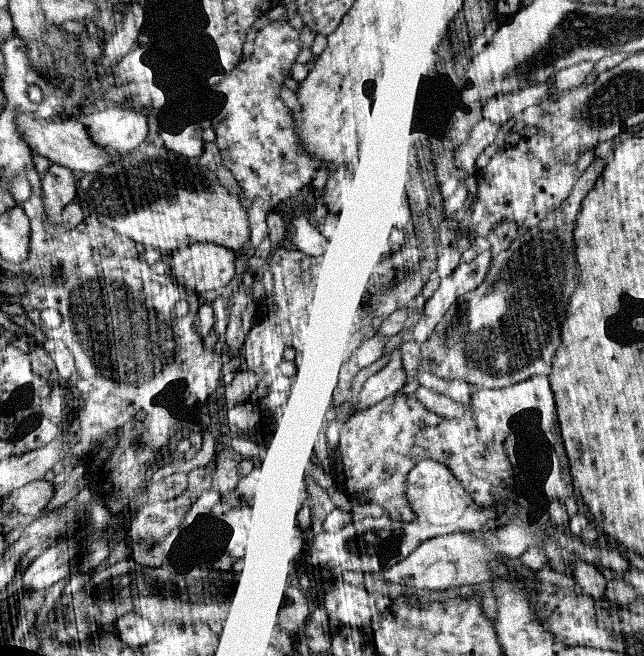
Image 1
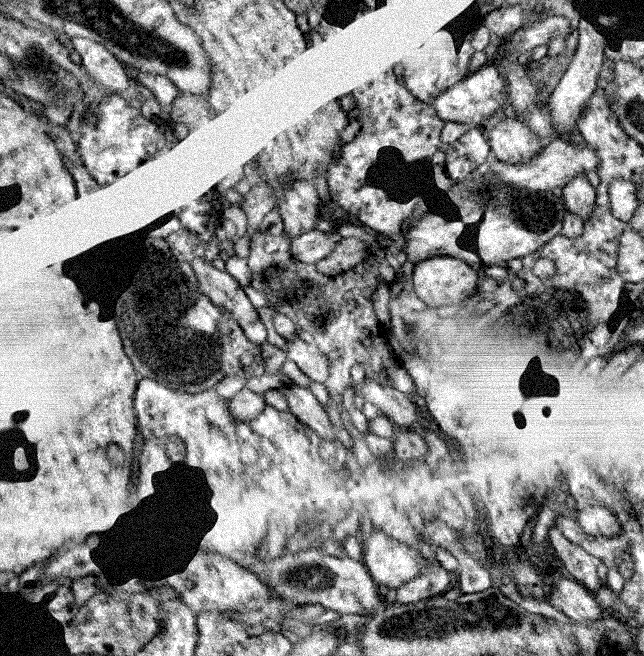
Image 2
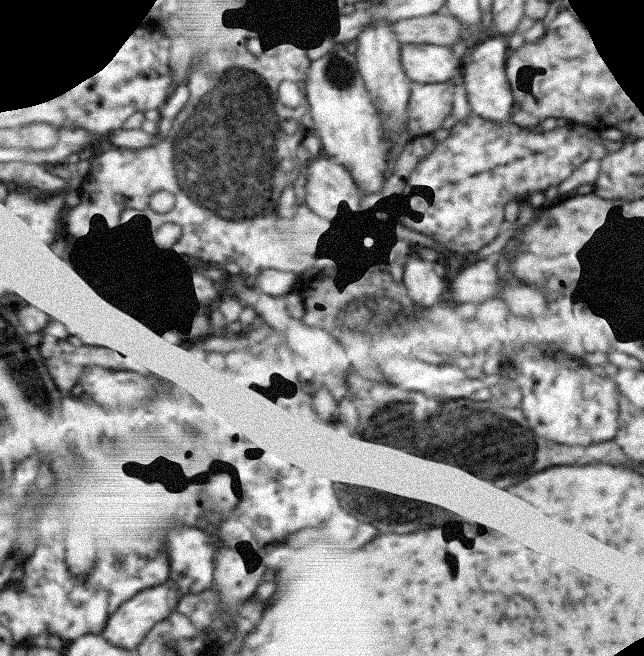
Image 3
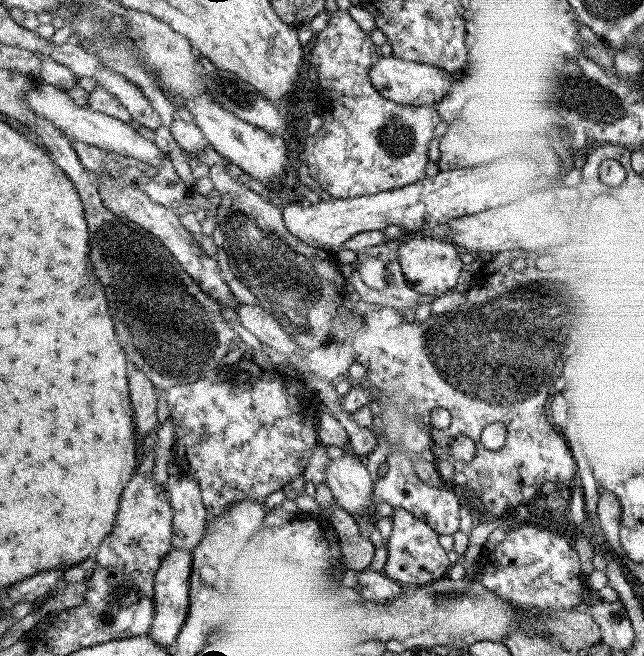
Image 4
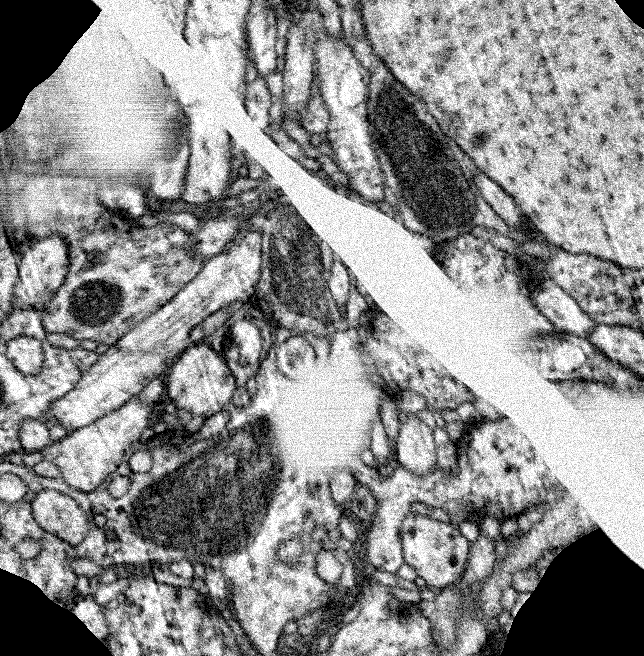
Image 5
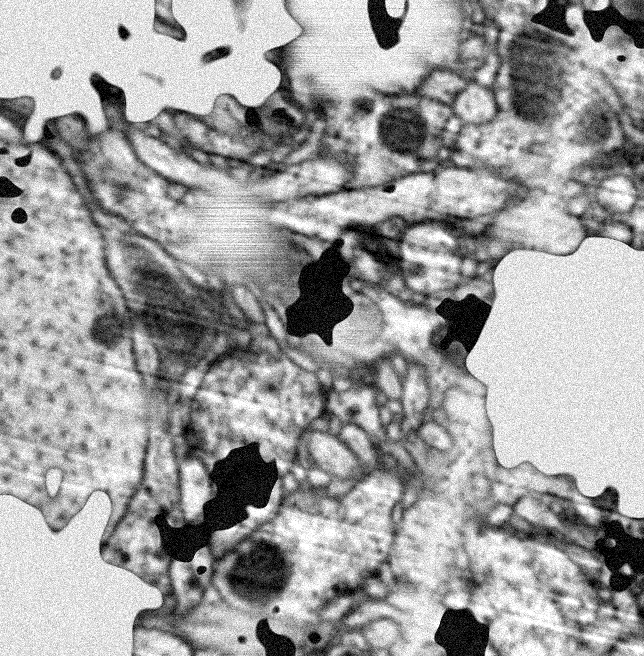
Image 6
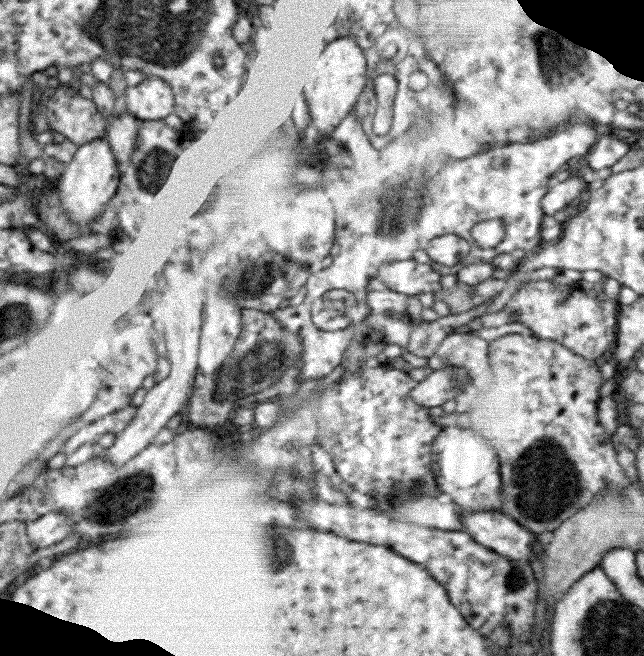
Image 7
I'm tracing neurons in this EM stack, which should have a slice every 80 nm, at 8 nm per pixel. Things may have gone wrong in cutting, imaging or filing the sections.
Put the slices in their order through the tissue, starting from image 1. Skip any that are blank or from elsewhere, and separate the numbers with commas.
1, 2, 3, 4, 5, 6, 7

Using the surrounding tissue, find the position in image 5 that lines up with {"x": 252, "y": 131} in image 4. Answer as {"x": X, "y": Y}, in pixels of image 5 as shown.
{"x": 196, "y": 164}

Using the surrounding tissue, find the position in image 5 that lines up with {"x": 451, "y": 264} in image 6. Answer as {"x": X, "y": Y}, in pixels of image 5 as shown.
{"x": 196, "y": 400}

